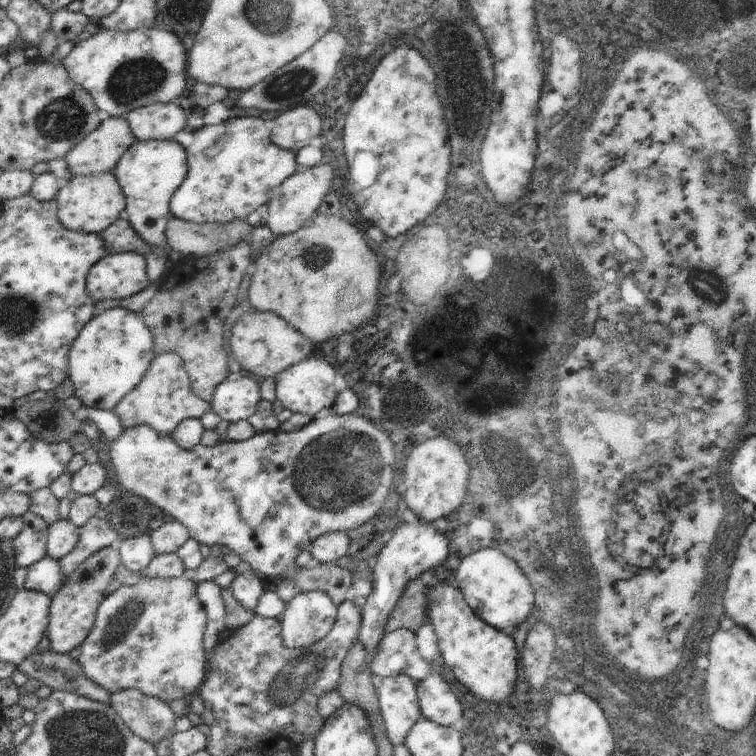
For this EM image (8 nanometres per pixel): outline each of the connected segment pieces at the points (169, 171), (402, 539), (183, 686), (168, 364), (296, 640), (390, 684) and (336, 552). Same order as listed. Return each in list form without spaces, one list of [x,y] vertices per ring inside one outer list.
[[[150,139],[136,142],[120,157],[113,173],[126,197],[126,212],[132,228],[145,240],[150,248],[145,254],[149,284],[162,280],[170,248],[164,233],[166,220],[170,217],[169,203],[172,195],[185,181],[188,172],[187,152],[176,141]]]
[[[420,519],[420,524],[396,522],[394,530],[391,530],[391,537],[377,555],[377,563],[373,570],[373,589],[367,596],[367,601],[361,609],[361,625],[358,639],[364,645],[367,652],[367,662],[373,661],[377,653],[378,645],[386,634],[390,613],[398,604],[399,598],[406,590],[406,587],[419,578],[426,570],[432,570],[446,561],[448,556],[448,538],[446,535],[436,532],[432,523]]]
[[[185,575],[172,578],[141,576],[132,586],[121,585],[100,603],[90,634],[81,644],[77,661],[86,678],[110,694],[138,689],[142,694],[153,696],[172,704],[174,700],[190,700],[205,679],[209,655],[203,647],[207,625],[207,612],[197,597],[197,584]]]
[[[161,353],[152,361],[142,380],[113,408],[124,429],[150,425],[159,435],[170,435],[186,419],[200,419],[211,409],[211,403],[201,399],[191,389],[189,374],[178,353]]]
[[[322,591],[298,593],[281,614],[282,644],[289,649],[306,648],[320,642],[336,622],[337,606]]]
[[[407,674],[376,680],[379,709],[393,746],[405,742],[409,730],[421,717],[417,681]]]
[[[332,531],[319,536],[308,545],[312,563],[333,563],[342,558],[350,548],[350,534],[344,531]]]

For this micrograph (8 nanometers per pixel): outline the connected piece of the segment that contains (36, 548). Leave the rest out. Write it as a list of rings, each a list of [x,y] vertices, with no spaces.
[[[30,511],[22,518],[22,530],[12,542],[17,568],[29,567],[47,554],[49,524],[41,516]]]

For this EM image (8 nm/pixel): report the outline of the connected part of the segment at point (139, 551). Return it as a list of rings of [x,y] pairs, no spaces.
[[[150,534],[128,537],[118,547],[121,563],[132,572],[143,572],[157,555]]]

